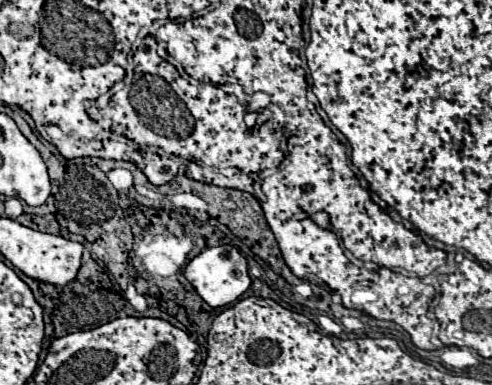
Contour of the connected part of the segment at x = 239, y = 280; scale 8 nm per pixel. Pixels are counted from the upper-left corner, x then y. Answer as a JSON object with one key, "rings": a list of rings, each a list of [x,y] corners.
{"rings":[[[218,245],[218,247],[208,247],[200,255],[196,255],[184,271],[186,279],[192,283],[196,293],[210,305],[210,307],[224,307],[228,303],[234,303],[244,291],[250,287],[250,277],[248,277],[248,265],[246,259],[238,253],[236,247],[232,245]]]}

